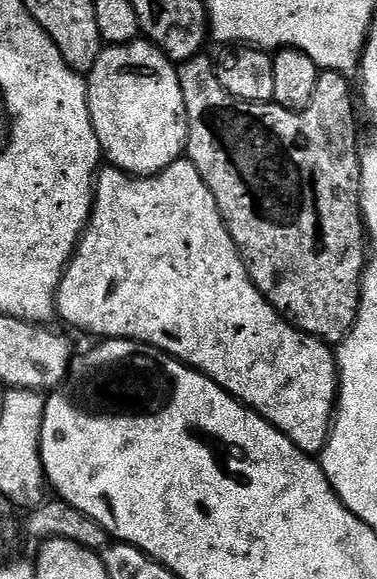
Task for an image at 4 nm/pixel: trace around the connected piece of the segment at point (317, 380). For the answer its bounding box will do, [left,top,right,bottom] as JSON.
[56,160,340,456]

